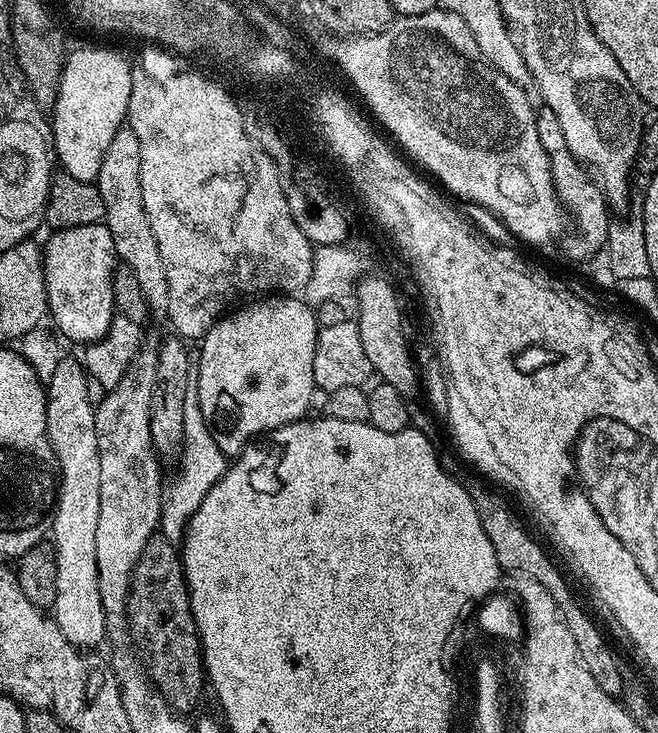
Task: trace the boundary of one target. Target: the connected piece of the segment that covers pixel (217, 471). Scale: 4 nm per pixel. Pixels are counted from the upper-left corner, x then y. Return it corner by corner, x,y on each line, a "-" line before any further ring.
196,366
190,370
190,384
186,386
186,406
182,406
182,430
184,444
178,448
180,454
180,469
172,480
172,485
163,489
163,504
161,506
159,535
164,536
171,544
180,546
184,542
184,531
188,529
190,518
198,506
202,506
202,498
215,484
222,479
228,469
229,457
224,454
216,441
212,425
199,406
199,390
196,383
199,370

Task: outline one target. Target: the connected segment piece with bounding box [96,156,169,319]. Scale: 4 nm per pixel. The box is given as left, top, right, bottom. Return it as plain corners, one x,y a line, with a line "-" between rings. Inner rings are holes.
106,158
103,159
97,188
102,194
104,204
104,223
114,238
117,257
125,267
133,270
141,285
142,294
146,297
149,315
155,319
163,319
169,308
169,287
166,284
166,274
162,267
162,258
154,232
146,218
145,207
142,206
141,176
136,176
136,158

